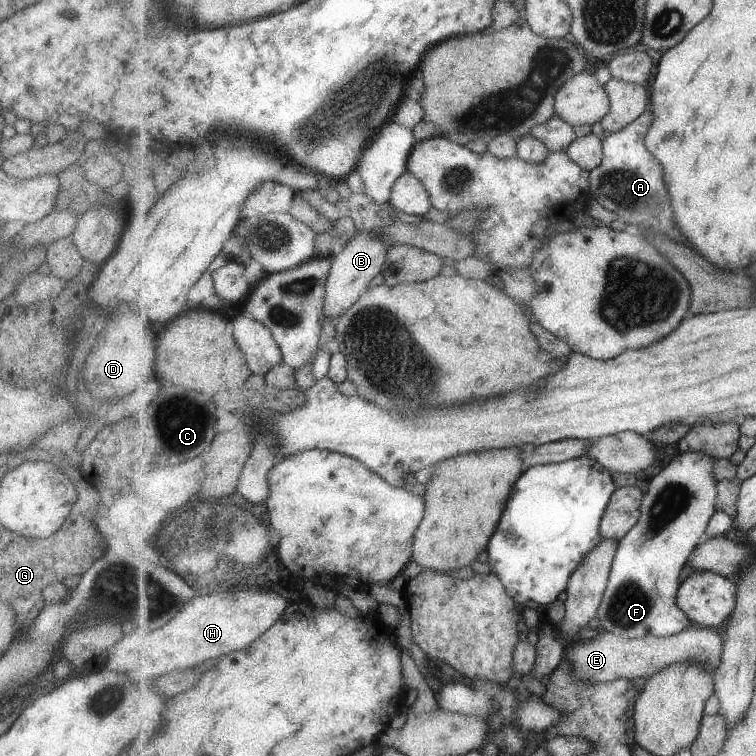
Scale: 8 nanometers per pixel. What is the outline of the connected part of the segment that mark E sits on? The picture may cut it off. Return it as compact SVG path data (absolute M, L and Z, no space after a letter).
M688 627L679 634L665 638L630 639L605 631L591 640L577 640L567 644L564 658L569 660L569 664L571 662L575 664L573 672L577 678L593 684L615 682L619 678L632 679L636 676L649 679L653 674L661 672L663 668L681 662L701 662L716 671L721 662L721 654L725 650L725 635L722 629Z

